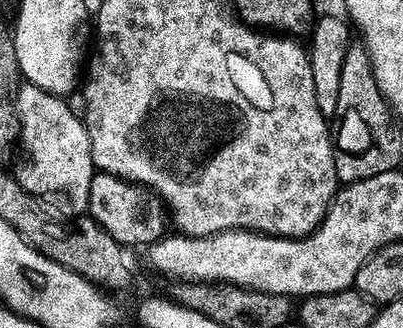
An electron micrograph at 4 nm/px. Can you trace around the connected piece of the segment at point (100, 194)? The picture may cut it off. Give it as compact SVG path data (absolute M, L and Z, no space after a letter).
M96 172L89 187L87 209L90 220L96 221L106 233L113 235L113 239L117 239L117 243L124 247L132 247L131 245L150 247L156 241L162 241L169 229L168 210L151 190L108 173Z

